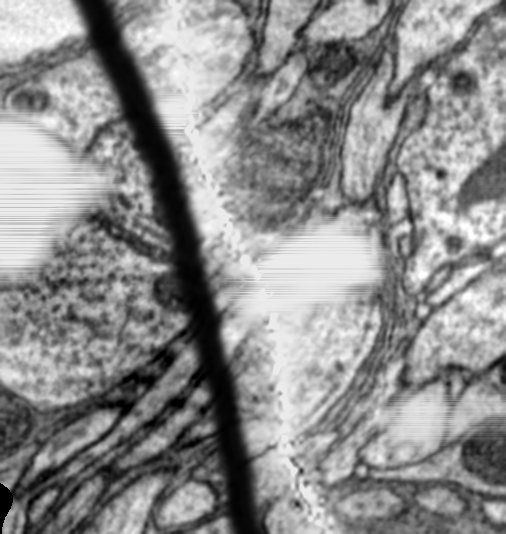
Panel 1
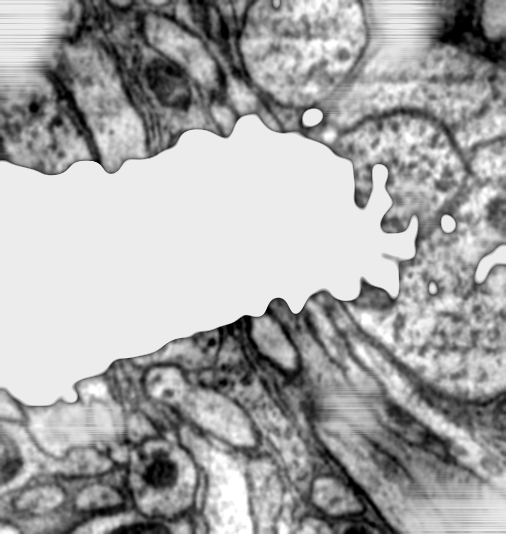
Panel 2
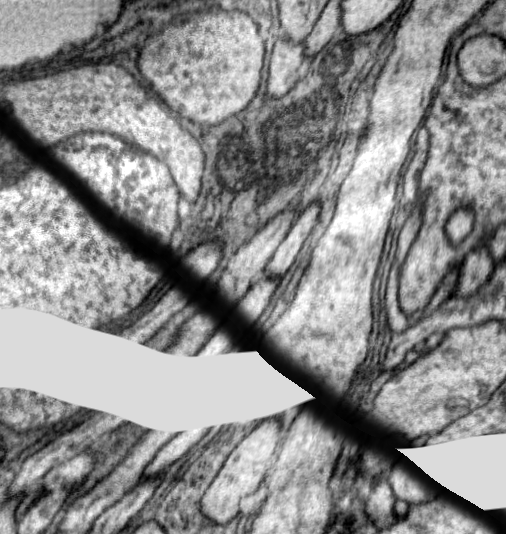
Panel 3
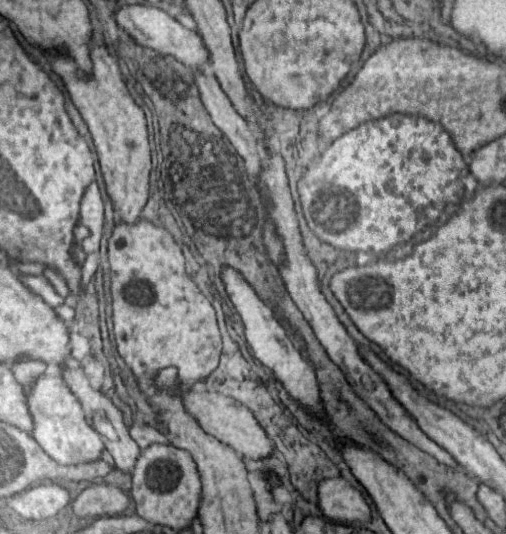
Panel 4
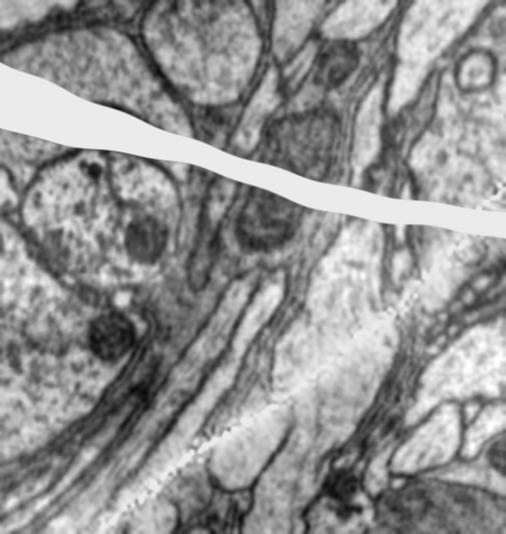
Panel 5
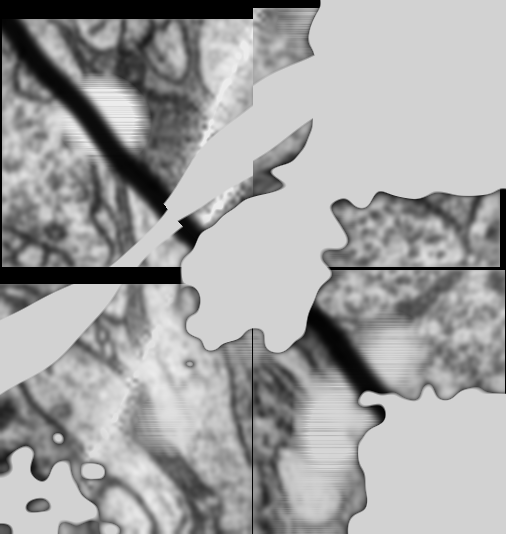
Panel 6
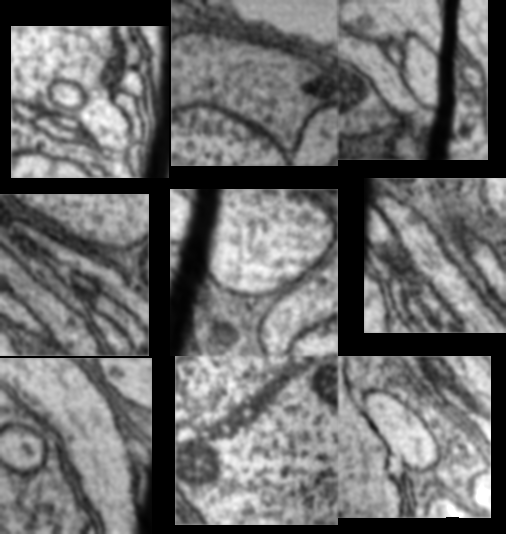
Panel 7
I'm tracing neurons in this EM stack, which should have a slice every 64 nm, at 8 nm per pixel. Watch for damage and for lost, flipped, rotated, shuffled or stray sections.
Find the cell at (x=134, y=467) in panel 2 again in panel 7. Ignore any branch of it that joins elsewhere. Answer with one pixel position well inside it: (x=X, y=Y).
(x=460, y=132)

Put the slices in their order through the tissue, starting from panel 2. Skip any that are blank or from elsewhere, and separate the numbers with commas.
2, 4, 1, 5, 7, 3, 6

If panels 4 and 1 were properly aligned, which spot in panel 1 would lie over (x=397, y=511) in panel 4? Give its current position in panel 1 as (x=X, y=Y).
(x=136, y=511)

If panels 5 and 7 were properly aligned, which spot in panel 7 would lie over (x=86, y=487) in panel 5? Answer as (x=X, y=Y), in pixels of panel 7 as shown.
(x=29, y=274)

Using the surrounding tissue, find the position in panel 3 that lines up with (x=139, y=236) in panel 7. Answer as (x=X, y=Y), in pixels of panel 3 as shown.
(x=8, y=418)

